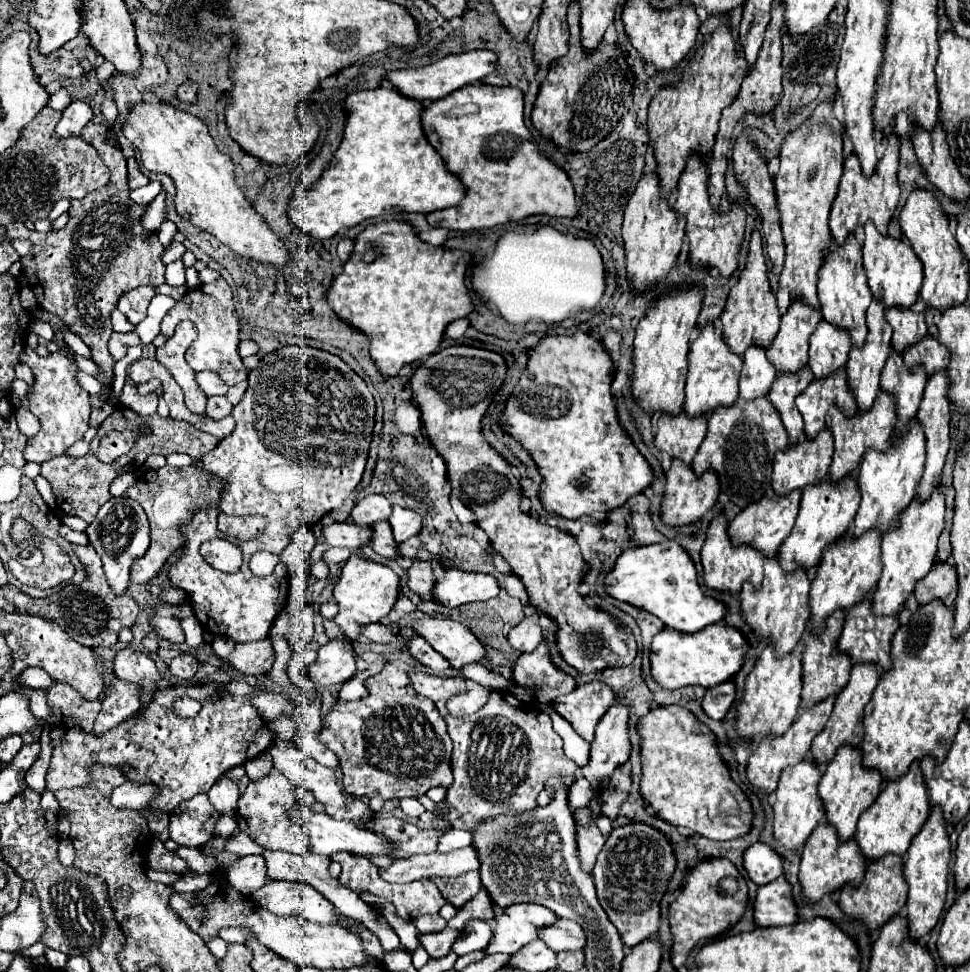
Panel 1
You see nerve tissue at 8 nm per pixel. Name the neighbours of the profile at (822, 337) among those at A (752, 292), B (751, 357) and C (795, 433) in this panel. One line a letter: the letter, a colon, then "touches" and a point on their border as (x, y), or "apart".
A: apart
B: apart
C: touches (811, 370)

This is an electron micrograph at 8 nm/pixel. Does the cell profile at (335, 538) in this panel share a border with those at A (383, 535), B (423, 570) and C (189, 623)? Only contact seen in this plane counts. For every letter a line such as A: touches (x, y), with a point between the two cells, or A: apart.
A: touches (372, 534)
B: apart
C: apart

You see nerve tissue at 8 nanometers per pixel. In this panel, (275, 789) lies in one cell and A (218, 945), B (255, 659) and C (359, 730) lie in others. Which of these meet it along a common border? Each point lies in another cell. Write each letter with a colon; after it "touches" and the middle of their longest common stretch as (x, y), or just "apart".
A: apart
B: apart
C: apart

